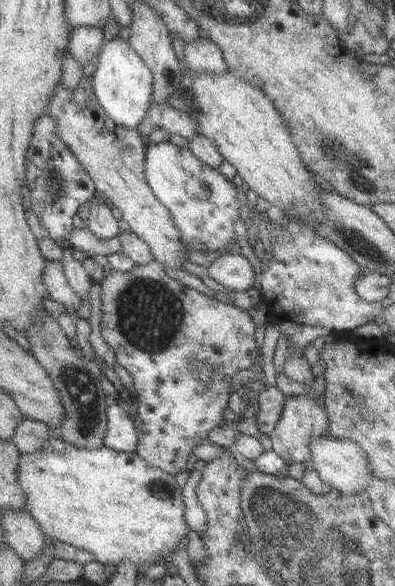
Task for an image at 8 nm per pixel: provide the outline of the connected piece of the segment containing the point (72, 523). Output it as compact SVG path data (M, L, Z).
M55 435L45 439L39 450L21 453L18 461L17 480L26 497L24 511L39 523L47 540L56 538L75 548L88 550L104 565L117 566L121 561L133 561L147 568L157 560L171 560L179 540L190 530L183 516L182 488L177 485L175 475L150 466L137 452L119 452L108 446L79 448Z

